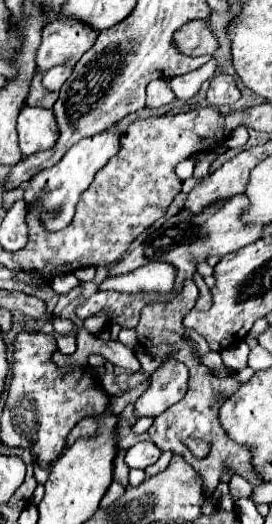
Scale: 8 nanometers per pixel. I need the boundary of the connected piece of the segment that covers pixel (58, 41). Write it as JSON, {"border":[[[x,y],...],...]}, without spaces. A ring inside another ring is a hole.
{"border":[[[55,20],[43,28],[43,42],[37,50],[37,68],[51,70],[57,64],[75,66],[93,46],[97,32],[77,20]]]}

